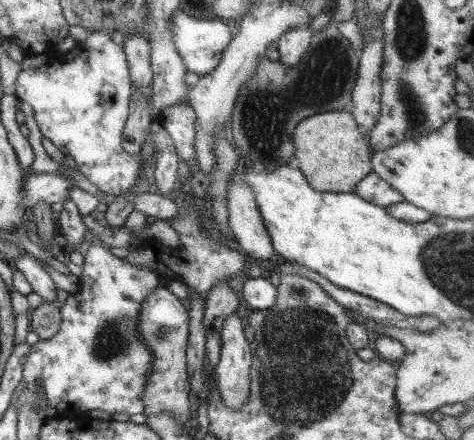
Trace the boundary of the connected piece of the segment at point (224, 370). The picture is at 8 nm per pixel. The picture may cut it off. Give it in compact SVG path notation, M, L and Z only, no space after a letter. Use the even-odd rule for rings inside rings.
M237 312L226 318L220 334L221 356L218 365L213 368L216 387L226 406L242 408L251 393L250 366L253 357L251 343L244 336L244 327Z

